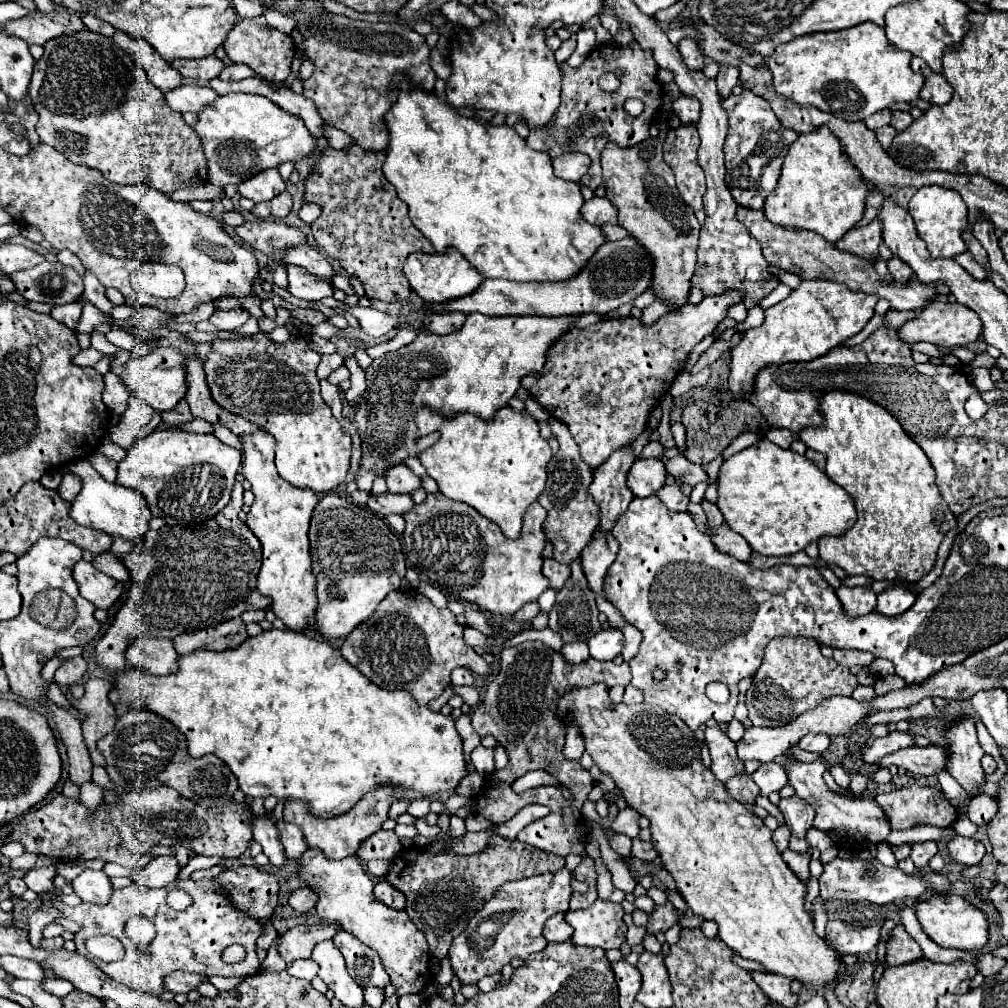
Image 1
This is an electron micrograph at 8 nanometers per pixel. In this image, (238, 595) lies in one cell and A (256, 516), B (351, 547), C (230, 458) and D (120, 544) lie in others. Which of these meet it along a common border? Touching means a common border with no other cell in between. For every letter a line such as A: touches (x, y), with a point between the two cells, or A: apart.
A: touches (261, 563)
B: apart
C: touches (208, 519)
D: touches (127, 552)

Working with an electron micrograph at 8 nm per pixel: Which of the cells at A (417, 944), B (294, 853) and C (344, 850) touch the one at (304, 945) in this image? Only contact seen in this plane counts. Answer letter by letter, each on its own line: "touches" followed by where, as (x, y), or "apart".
A: touches (332, 923)
B: apart
C: apart

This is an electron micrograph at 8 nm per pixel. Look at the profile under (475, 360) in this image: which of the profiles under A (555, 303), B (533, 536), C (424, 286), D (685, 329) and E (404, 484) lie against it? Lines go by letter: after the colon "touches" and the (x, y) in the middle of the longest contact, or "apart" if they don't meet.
A: touches (519, 316)
B: apart
C: apart
D: touches (545, 356)
E: touches (394, 466)

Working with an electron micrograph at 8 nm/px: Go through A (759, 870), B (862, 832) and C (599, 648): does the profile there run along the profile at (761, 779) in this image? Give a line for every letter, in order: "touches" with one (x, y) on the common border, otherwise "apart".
A: apart
B: touches (785, 770)
C: apart

